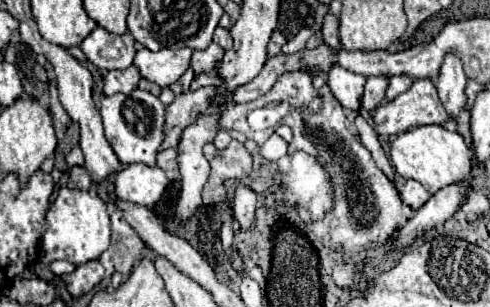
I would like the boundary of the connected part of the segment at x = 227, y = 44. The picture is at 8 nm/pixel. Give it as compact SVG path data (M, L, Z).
M217 26L215 34L213 34L213 42L219 44L223 50L231 50L231 48L233 48L233 40L231 40L229 30L225 30L225 28L221 28L221 26Z

